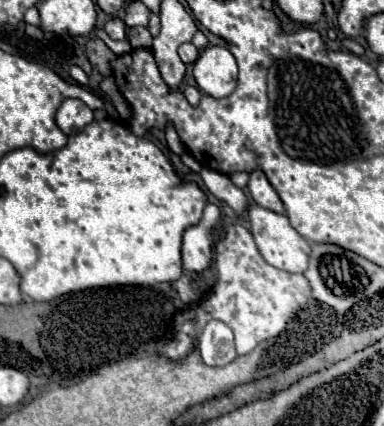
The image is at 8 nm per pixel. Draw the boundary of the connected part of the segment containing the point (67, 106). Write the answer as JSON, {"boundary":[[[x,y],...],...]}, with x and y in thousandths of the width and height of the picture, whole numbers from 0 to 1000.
{"boundary":[[[167,232],[161,246],[151,251],[146,265],[146,293],[172,312],[172,317],[198,317],[208,312],[234,284],[240,284],[240,256],[208,237],[208,232]]]}

